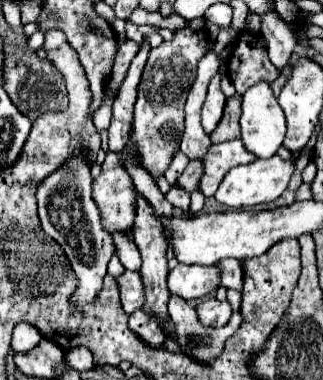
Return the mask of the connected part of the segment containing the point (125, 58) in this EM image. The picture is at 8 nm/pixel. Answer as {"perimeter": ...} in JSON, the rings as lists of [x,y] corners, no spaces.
{"perimeter":[[[127,39],[125,43],[121,43],[119,51],[117,51],[117,57],[115,57],[115,65],[113,65],[113,73],[111,73],[111,81],[109,81],[109,91],[113,95],[119,93],[119,87],[121,87],[121,81],[125,79],[125,73],[133,61],[133,57],[137,55],[139,47],[137,43],[133,43],[131,39]]]}

